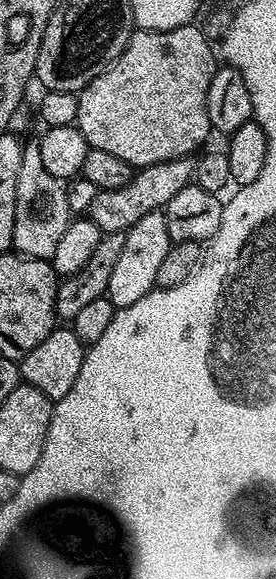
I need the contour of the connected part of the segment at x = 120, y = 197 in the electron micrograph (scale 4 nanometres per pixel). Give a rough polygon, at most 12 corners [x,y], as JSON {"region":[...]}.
{"region":[[195,160],[135,170],[128,185],[98,191],[88,217],[125,233],[191,186]]}

